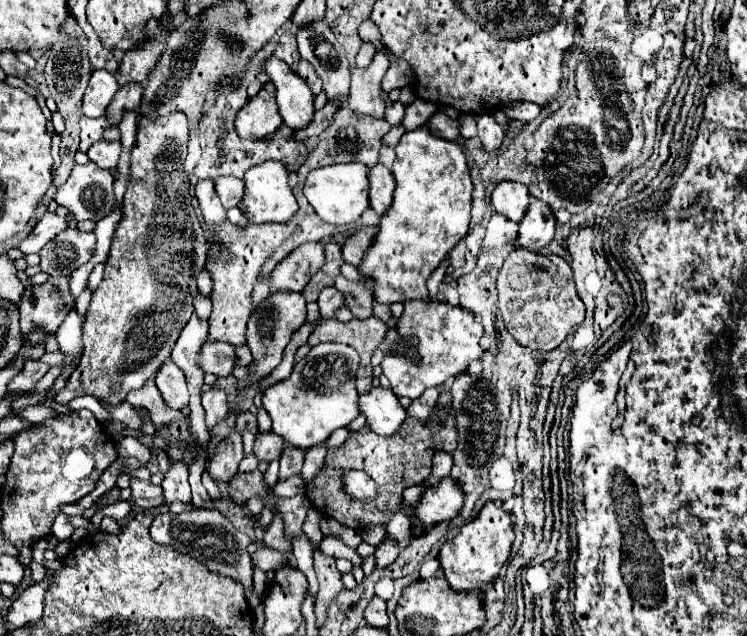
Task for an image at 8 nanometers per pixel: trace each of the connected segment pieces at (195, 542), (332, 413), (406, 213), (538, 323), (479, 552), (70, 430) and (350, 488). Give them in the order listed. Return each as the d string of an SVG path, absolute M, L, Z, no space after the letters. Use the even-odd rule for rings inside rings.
M193 509L191 513L159 513L151 523L151 537L155 543L169 545L183 555L193 555L199 563L205 563L209 571L217 571L217 575L225 575L229 579L237 579L245 589L253 587L253 563L247 553L247 545L251 539L237 531L233 523L219 509Z
M319 343L319 345L311 347L309 355L295 363L291 377L285 379L285 381L277 381L263 395L263 407L267 409L267 413L273 419L273 431L277 435L281 435L293 447L309 449L309 447L325 443L335 429L347 427L351 421L355 421L359 417L357 385L355 385L355 381L357 381L357 369L359 369L359 355L349 345Z
M423 125L415 131L405 133L399 145L395 147L395 151L397 151L397 159L393 163L393 177L397 181L397 189L393 193L393 205L381 219L377 237L373 239L373 247L367 251L365 259L359 265L359 271L363 275L373 277L375 281L373 295L379 303L395 303L395 301L405 303L409 299L429 299L425 287L427 277L439 267L439 263L459 243L459 239L467 235L471 223L473 181L471 181L467 155L461 143L437 139Z
M515 249L497 277L497 289L499 309L507 331L517 339L517 343L533 351L553 351L585 319L585 305L575 291L573 271L559 255Z
M489 501L475 521L463 525L459 535L441 547L437 559L441 563L441 569L445 571L445 579L455 591L477 591L483 589L483 585L493 583L493 579L499 575L503 563L511 555L513 541L515 533L509 513Z
M79 409L65 415L49 417L37 427L31 427L29 431L21 431L19 439L15 437L15 453L11 457L11 465L7 471L7 483L1 491L1 535L7 543L15 545L19 551L19 557L23 565L29 565L29 543L33 537L41 539L51 533L51 523L59 515L59 505L63 503L75 503L81 497L85 497L89 491L95 489L99 477L117 461L115 443L107 437L107 433L101 429L101 423L95 419L95 415L87 409Z
M345 471L341 479L343 479L343 491L349 497L363 501L363 503L377 499L377 493L379 493L377 483L363 471Z

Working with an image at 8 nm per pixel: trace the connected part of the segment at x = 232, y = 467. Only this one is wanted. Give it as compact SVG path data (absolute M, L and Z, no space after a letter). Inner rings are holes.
M233 431L215 447L215 453L209 459L207 471L215 481L229 481L237 473L237 467L243 457L245 453L243 453L241 433Z

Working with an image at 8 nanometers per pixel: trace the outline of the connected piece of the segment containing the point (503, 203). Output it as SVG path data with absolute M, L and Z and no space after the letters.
M503 181L491 193L491 205L503 217L521 223L525 211L529 209L529 191L525 185L515 181Z

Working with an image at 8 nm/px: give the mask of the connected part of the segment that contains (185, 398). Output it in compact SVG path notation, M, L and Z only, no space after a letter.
M165 363L165 367L159 369L159 373L155 375L155 383L165 399L165 403L171 409L183 409L189 403L189 391L187 391L187 383L185 383L185 375L183 371L175 365L175 363Z

